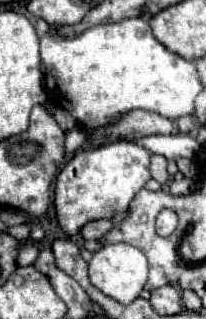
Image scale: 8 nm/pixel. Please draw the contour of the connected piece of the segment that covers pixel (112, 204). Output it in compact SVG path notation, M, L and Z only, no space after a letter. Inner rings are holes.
M114 141L102 147L82 149L70 163L64 165L56 179L56 215L58 223L68 235L76 235L86 221L112 219L116 213L128 209L134 195L150 179L150 151L134 141Z

